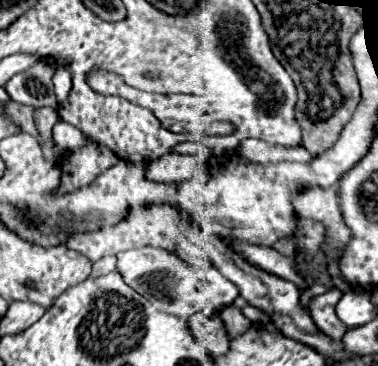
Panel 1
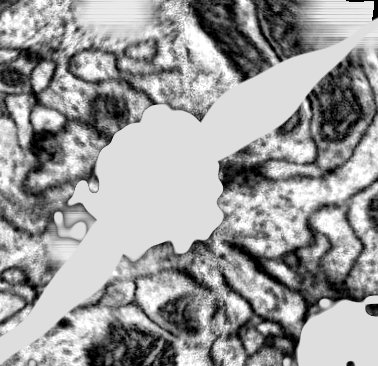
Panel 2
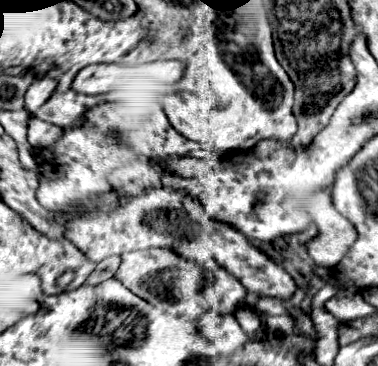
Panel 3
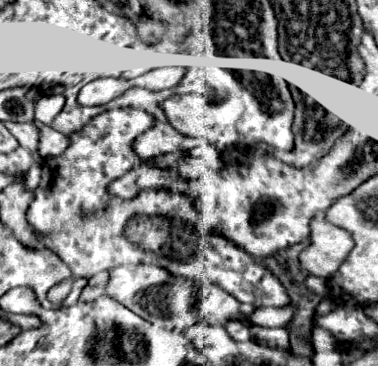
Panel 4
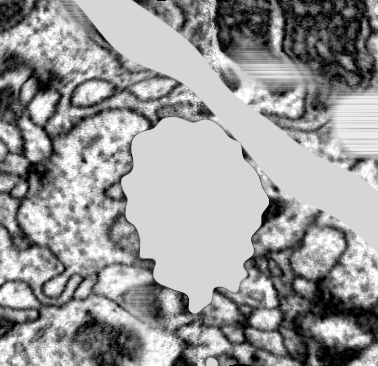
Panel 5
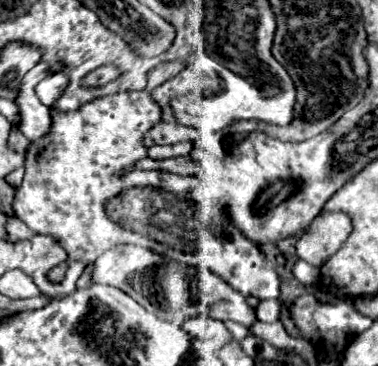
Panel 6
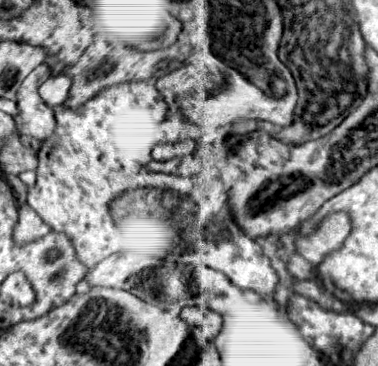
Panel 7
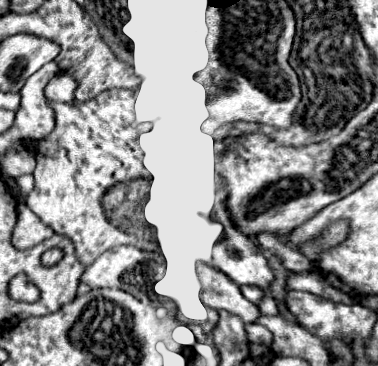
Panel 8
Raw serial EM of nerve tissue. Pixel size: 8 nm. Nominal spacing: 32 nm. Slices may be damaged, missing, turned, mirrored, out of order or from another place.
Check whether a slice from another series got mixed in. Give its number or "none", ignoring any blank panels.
none

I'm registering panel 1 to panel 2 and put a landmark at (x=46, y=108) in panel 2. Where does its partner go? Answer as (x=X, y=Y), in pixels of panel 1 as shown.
(x=65, y=121)

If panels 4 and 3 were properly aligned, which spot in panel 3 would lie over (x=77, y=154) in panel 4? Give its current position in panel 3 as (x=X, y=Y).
(x=68, y=143)

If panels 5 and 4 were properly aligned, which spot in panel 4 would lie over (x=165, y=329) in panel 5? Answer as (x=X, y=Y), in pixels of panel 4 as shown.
(x=172, y=330)

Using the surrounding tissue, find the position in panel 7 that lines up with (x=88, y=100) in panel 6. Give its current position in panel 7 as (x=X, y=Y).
(x=90, y=99)

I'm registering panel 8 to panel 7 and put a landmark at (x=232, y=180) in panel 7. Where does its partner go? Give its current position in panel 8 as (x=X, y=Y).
(x=223, y=182)

